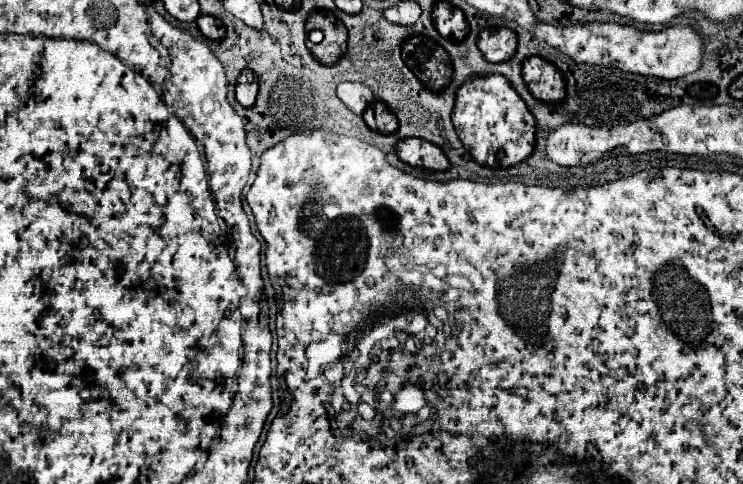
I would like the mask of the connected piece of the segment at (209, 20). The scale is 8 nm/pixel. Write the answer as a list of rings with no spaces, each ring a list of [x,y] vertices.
[[[202,14],[202,16],[196,20],[196,24],[198,24],[200,32],[202,32],[206,38],[210,38],[210,40],[220,40],[220,38],[224,38],[226,28],[224,28],[224,24],[222,24],[218,18],[214,18],[214,16]]]

